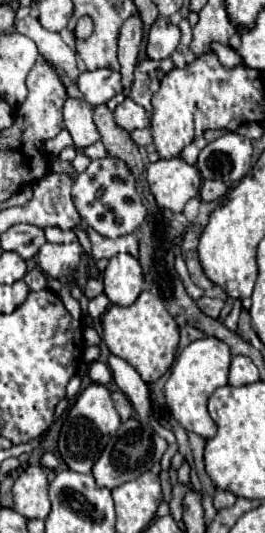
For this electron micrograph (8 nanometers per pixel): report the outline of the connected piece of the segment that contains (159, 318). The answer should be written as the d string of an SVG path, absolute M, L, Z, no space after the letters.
M143 291L133 305L111 305L111 309L107 309L107 313L103 315L103 341L113 355L125 359L131 367L137 369L141 379L149 383L163 377L173 365L179 345L179 327L167 313L163 303L149 291Z

